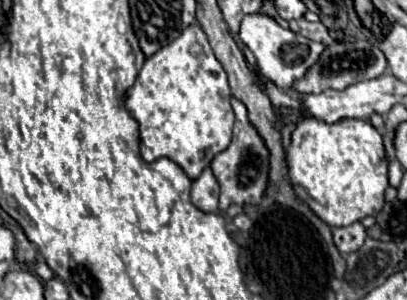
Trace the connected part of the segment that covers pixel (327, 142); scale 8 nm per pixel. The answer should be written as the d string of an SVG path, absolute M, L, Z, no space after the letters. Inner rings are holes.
M303 119L301 123L297 123L297 129L293 131L291 135L291 145L285 149L285 161L287 161L287 179L295 191L295 197L305 203L307 207L311 207L311 211L321 219L325 221L329 227L347 227L355 221L361 221L363 217L367 215L377 215L383 205L385 205L385 189L389 187L389 181L387 181L387 159L385 159L385 149L383 149L383 137L377 133L377 129L373 125L369 125L367 121L361 121L361 119L345 119L345 121L339 121L339 123L333 123L333 125L327 125L323 121L317 121L317 119Z

